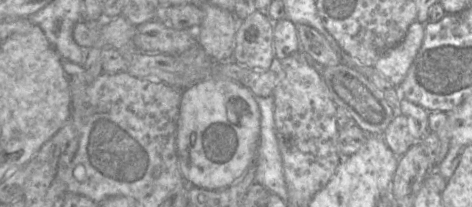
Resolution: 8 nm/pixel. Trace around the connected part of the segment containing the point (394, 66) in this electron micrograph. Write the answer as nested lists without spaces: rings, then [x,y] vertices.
[[[414,21],[402,41],[382,54],[374,65],[375,69],[396,87],[404,80],[422,45],[424,25]]]

